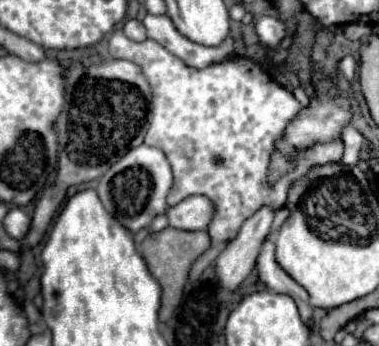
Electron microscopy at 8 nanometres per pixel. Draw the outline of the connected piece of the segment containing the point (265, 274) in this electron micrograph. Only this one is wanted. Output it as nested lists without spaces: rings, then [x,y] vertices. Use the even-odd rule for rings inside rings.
[[[265,240],[261,246],[261,252],[257,256],[257,274],[259,280],[273,292],[281,292],[281,294],[289,294],[297,308],[299,314],[303,318],[303,322],[307,324],[311,314],[313,314],[313,306],[309,304],[309,294],[307,290],[303,290],[303,286],[299,286],[277,262],[275,262],[275,244],[273,240]]]

